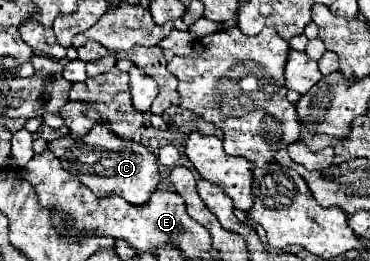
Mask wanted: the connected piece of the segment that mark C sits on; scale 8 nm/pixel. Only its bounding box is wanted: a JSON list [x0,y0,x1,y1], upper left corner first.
[49,125,159,205]

